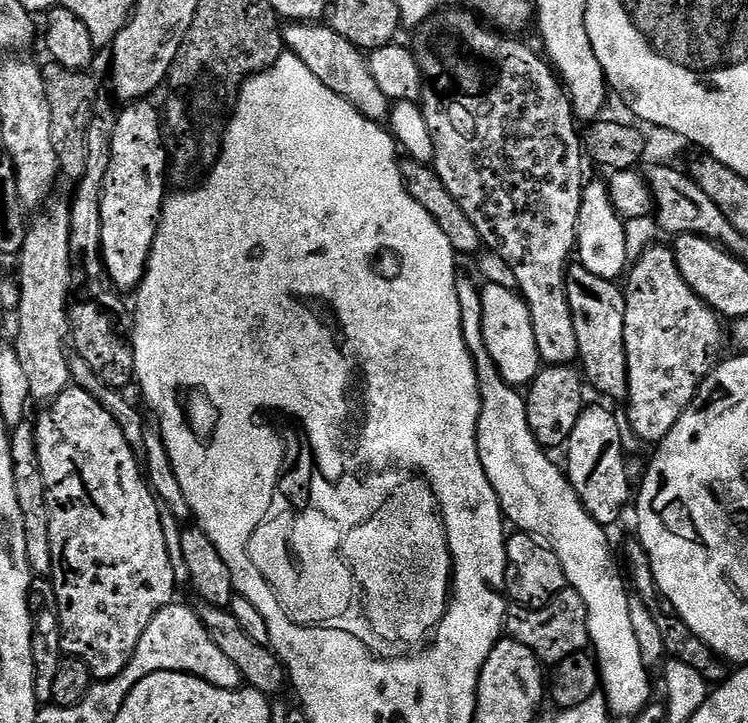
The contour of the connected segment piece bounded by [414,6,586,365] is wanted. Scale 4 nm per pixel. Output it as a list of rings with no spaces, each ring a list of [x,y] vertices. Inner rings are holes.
[[[449,6],[437,11],[435,16],[425,20],[419,25],[418,32],[424,37],[414,44],[414,51],[420,61],[420,69],[425,81],[432,80],[432,88],[436,93],[424,111],[433,139],[435,158],[432,166],[439,178],[445,183],[446,190],[454,196],[454,201],[462,206],[468,218],[477,227],[483,243],[488,246],[500,244],[504,240],[502,255],[506,262],[513,268],[517,278],[518,291],[528,303],[530,318],[534,322],[534,338],[538,342],[538,354],[545,365],[571,365],[577,359],[574,318],[570,302],[567,298],[568,269],[570,261],[578,248],[576,231],[580,228],[580,207],[584,204],[584,160],[586,149],[582,143],[581,133],[576,133],[577,113],[572,111],[572,101],[569,100],[567,91],[551,63],[539,51],[527,48],[520,40],[512,40],[511,35],[501,34],[486,26],[485,21],[477,13],[463,6]]]

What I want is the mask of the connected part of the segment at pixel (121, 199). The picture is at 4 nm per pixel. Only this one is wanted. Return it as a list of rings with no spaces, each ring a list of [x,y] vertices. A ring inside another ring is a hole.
[[[132,102],[127,105],[128,108],[119,113],[116,118],[116,129],[114,130],[114,158],[112,159],[112,165],[110,166],[110,170],[108,171],[108,181],[104,184],[104,201],[102,202],[102,255],[104,257],[104,269],[108,271],[108,277],[112,280],[113,285],[117,289],[125,290],[124,288],[132,288],[131,290],[139,289],[140,283],[144,281],[144,272],[148,268],[148,259],[150,258],[150,254],[152,253],[152,243],[154,242],[154,238],[156,237],[156,229],[160,226],[160,218],[164,210],[164,201],[166,199],[166,191],[164,192],[164,180],[166,184],[166,177],[169,175],[170,172],[170,152],[169,149],[166,147],[164,148],[164,136],[166,140],[166,132],[165,129],[162,127],[162,116],[156,113],[156,108],[152,104],[148,104],[152,102]]]

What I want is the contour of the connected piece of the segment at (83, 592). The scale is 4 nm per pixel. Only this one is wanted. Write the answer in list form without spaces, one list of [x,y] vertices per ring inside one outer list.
[[[70,386],[45,408],[48,409],[36,420],[36,460],[40,463],[40,476],[44,479],[45,490],[48,491],[48,552],[52,555],[52,588],[56,591],[57,602],[60,603],[60,644],[64,647],[63,655],[81,660],[97,681],[113,680],[130,662],[154,614],[158,614],[158,610],[162,610],[177,599],[178,585],[174,578],[174,570],[170,566],[170,554],[166,550],[166,534],[162,534],[160,504],[149,487],[141,461],[136,461],[137,453],[132,445],[126,442],[118,422],[114,422],[110,413],[91,394],[81,388]]]

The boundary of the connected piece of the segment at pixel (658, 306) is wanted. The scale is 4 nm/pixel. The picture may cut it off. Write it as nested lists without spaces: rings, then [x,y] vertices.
[[[656,242],[642,254],[642,256],[634,262],[632,274],[628,278],[628,286],[626,285],[625,296],[625,350],[628,352],[628,396],[626,405],[628,405],[628,420],[632,423],[632,432],[640,440],[645,440],[651,446],[659,445],[660,441],[666,438],[666,434],[670,434],[670,430],[674,430],[674,422],[678,422],[678,418],[682,418],[682,414],[690,406],[690,402],[696,397],[696,392],[700,388],[700,384],[704,379],[712,373],[713,368],[720,363],[724,344],[726,348],[726,328],[722,323],[721,317],[710,305],[704,301],[698,294],[694,294],[694,290],[686,282],[686,278],[682,278],[682,270],[680,269],[680,261],[677,260],[675,251],[671,247],[663,248],[662,243]]]

